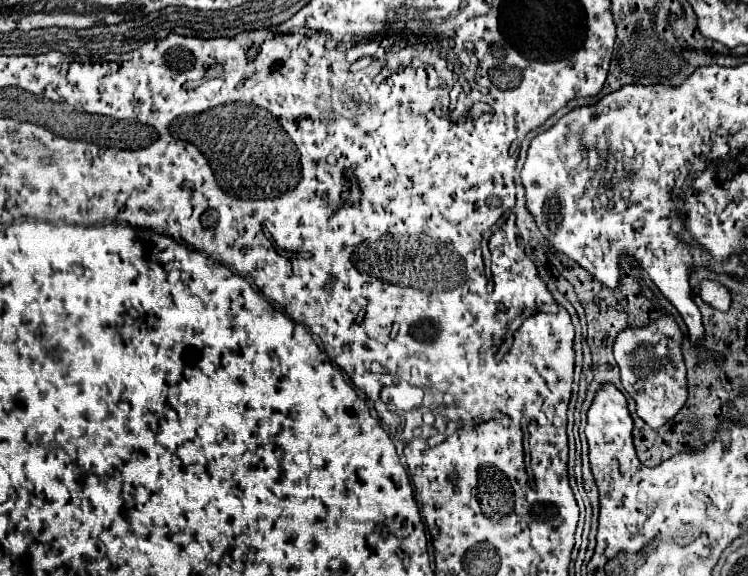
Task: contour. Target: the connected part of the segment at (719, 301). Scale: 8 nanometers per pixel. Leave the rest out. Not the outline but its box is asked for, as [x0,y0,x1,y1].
[701,282,731,310]

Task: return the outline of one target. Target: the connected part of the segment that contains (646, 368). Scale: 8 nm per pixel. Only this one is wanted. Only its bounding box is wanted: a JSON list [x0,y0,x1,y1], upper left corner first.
[615,316,687,430]

